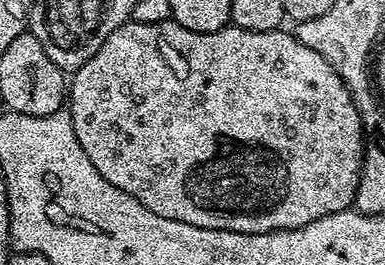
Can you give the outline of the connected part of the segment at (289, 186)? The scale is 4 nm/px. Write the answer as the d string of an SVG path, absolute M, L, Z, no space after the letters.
M171 20L158 24L125 22L106 36L102 48L98 48L86 64L74 71L66 90L68 117L74 128L74 136L78 136L78 144L82 144L82 152L90 156L90 164L94 164L94 168L98 168L110 184L134 196L138 204L150 208L150 212L158 212L158 216L166 216L182 224L194 224L194 228L269 234L275 230L297 230L306 224L314 224L314 220L322 216L349 209L356 201L360 173L364 167L364 121L336 69L325 58L318 56L314 48L306 48L306 44L296 39L295 33L288 31L287 34L286 31L281 28L270 32L246 32L229 24L218 32L190 32L190 28L182 28Z

